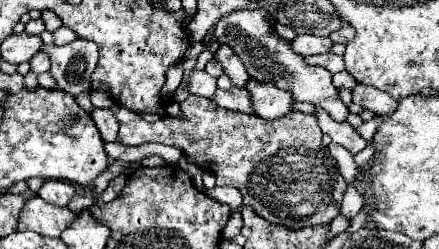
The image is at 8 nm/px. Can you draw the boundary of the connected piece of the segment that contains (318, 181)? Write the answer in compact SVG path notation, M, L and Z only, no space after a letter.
M189 95L181 101L185 119L145 121L125 107L115 109L119 119L119 143L163 143L179 147L203 171L215 173L217 185L237 187L243 203L253 207L263 219L291 229L331 223L341 211L347 183L341 177L329 149L321 143L321 129L315 115L295 113L283 119L263 119L227 111L207 97Z

